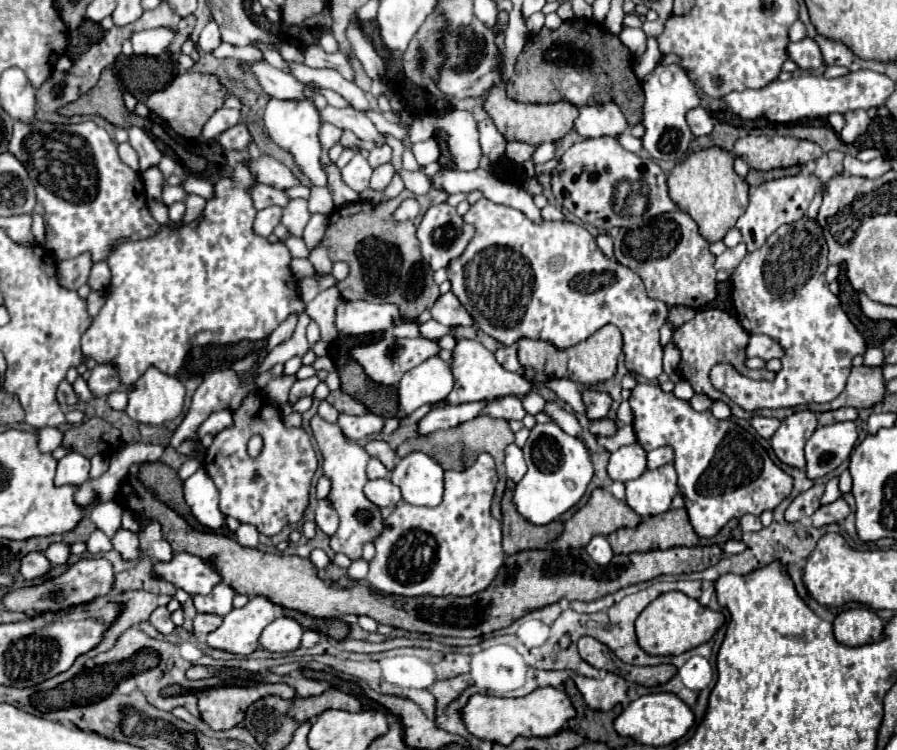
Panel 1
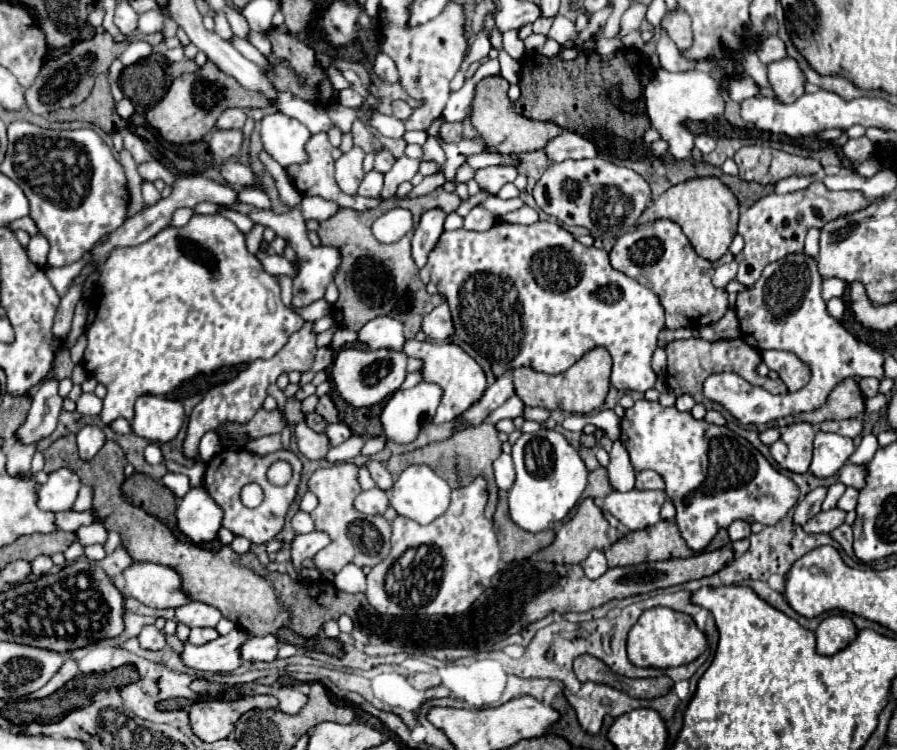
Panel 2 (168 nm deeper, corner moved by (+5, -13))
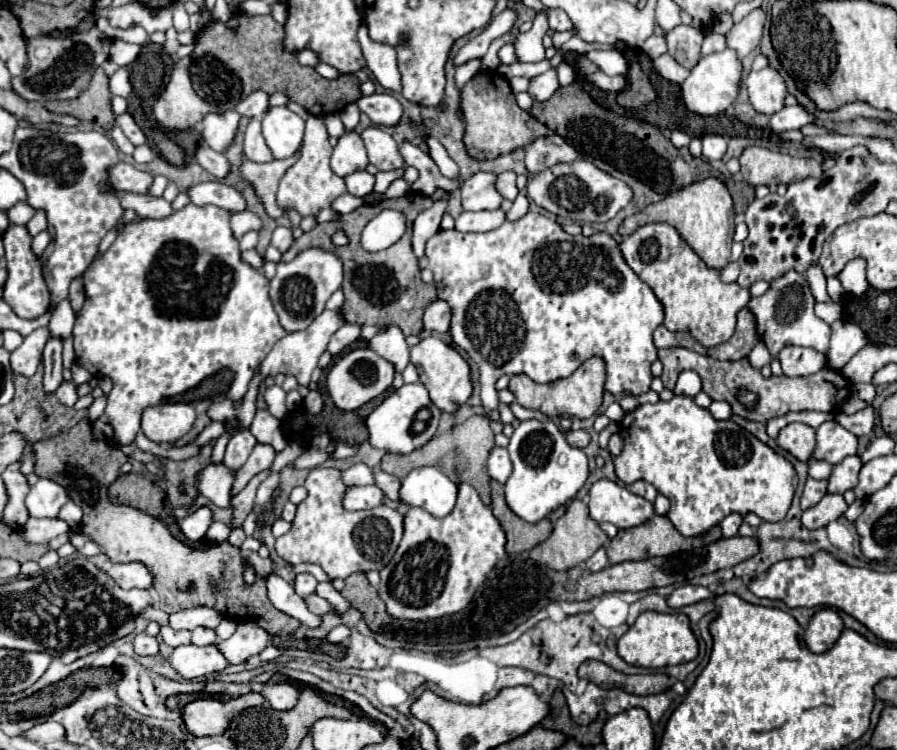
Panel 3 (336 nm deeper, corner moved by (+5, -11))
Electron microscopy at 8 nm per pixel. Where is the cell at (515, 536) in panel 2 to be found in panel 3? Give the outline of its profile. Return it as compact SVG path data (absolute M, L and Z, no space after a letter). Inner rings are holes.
M491 480L491 498L493 498L493 516L501 522L501 528L507 534L507 552L509 554L521 554L531 550L533 546L541 544L553 530L553 524L543 518L537 524L523 522L509 510L505 496L503 496L503 486L497 480Z

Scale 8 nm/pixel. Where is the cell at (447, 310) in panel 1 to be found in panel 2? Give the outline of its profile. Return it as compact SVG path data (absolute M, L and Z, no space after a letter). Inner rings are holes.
M447 302L439 304L433 312L429 312L423 318L423 332L431 340L439 340L439 342L445 342L449 336L455 334L455 328L453 328L453 320L451 320L451 312L449 312Z

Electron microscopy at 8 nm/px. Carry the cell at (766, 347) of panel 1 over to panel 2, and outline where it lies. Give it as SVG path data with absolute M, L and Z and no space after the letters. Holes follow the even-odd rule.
M763 350L761 360L769 370L775 370L779 374L789 390L799 390L809 382L809 368L805 368L805 364L801 364L801 360L797 360L797 356L793 356L791 352Z

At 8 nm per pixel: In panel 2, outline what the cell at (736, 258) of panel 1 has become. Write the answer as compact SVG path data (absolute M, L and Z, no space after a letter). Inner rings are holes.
M729 262L729 264L723 264L719 268L715 268L715 274L713 274L713 286L715 288L723 288L725 284L729 284L737 274L737 262Z

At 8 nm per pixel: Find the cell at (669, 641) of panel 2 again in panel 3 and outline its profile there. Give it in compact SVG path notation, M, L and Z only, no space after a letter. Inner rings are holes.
M643 612L637 622L619 638L617 654L633 666L643 668L663 668L671 664L691 662L697 656L697 638L691 632L689 618L685 614L661 614L661 612Z

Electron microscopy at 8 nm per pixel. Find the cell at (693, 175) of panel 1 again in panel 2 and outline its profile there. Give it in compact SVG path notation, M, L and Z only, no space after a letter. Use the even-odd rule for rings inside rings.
M691 178L687 182L671 186L663 192L641 216L639 224L653 222L659 218L667 218L681 226L683 234L689 238L695 252L705 260L719 260L729 244L737 234L737 220L739 220L739 202L733 192L719 180L719 178Z

